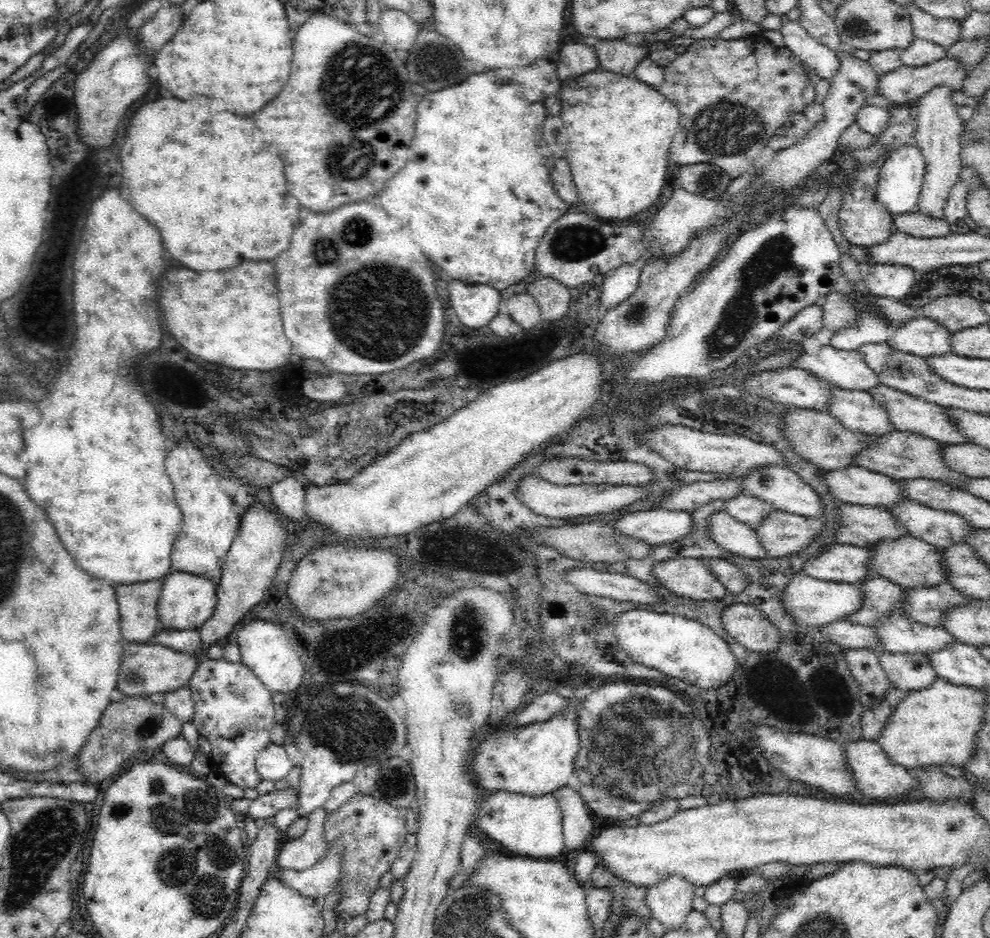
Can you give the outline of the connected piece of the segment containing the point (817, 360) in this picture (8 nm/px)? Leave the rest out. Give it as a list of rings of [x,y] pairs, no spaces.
[[[832,345],[821,346],[816,354],[803,351],[790,366],[846,390],[870,390],[879,383],[878,375],[864,364],[858,351],[838,350]]]

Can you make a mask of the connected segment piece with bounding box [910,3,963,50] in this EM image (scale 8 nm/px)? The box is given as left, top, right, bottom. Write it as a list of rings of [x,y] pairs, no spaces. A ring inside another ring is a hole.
[[[913,3],[911,26],[913,37],[930,41],[936,45],[943,46],[948,50],[955,42],[961,39],[962,23],[958,20],[948,18],[938,19],[922,10]]]

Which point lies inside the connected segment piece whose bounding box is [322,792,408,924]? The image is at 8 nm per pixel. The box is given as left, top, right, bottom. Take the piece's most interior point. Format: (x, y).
(371, 832)

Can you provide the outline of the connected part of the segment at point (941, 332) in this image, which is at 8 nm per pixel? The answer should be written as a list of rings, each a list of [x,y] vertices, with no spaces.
[[[922,315],[894,327],[886,343],[892,348],[911,355],[926,357],[951,352],[951,332],[944,325]]]

